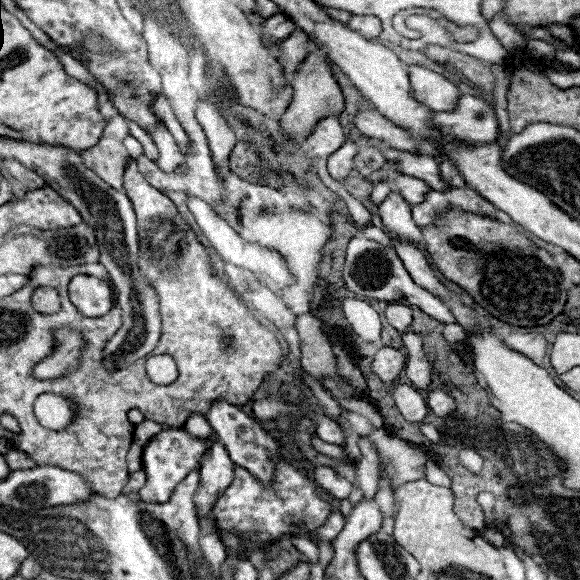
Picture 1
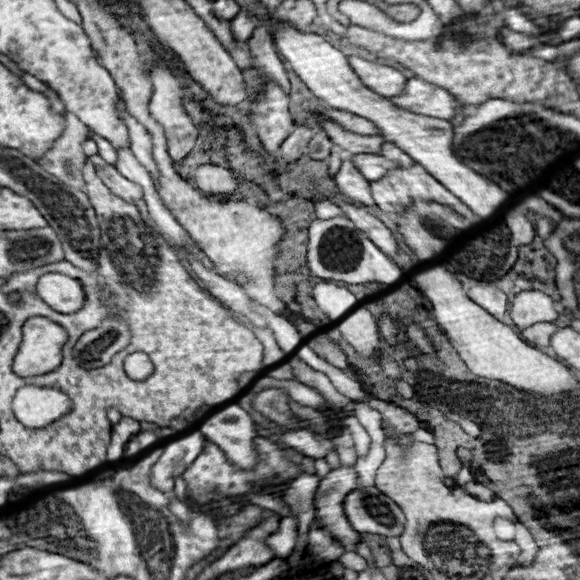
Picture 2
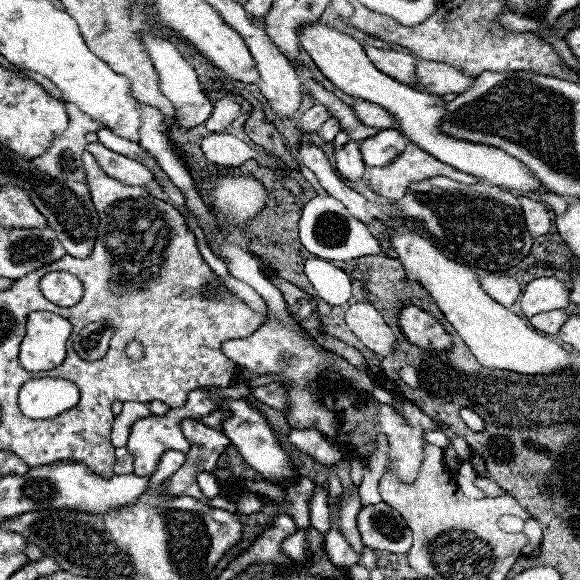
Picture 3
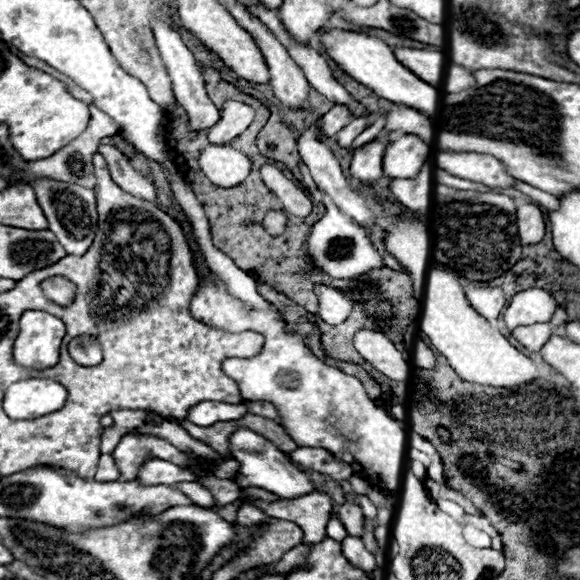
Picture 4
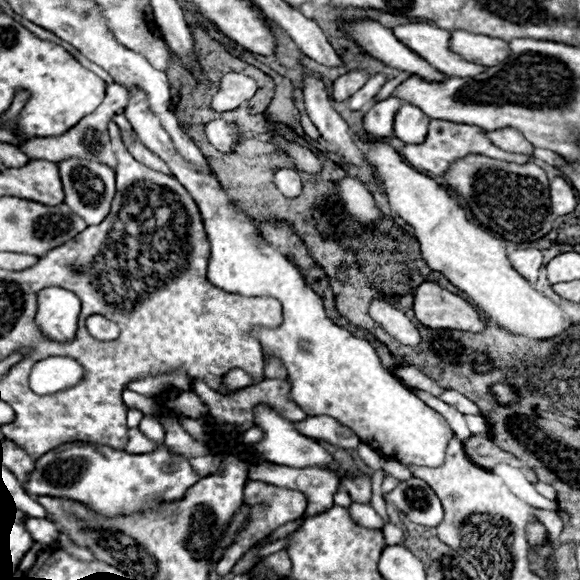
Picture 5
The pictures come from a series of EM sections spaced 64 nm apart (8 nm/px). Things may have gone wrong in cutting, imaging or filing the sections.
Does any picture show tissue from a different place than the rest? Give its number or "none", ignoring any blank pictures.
none

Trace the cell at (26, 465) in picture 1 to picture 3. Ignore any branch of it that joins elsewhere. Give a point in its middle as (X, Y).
(6, 464)

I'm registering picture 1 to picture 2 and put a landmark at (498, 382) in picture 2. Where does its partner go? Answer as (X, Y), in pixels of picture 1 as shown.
(527, 426)

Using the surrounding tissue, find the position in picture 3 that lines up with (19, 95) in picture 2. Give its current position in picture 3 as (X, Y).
(8, 90)

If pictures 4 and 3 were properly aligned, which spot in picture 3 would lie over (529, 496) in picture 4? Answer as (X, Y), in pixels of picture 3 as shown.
(563, 479)

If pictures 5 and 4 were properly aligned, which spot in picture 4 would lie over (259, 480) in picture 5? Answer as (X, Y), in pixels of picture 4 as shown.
(245, 505)

